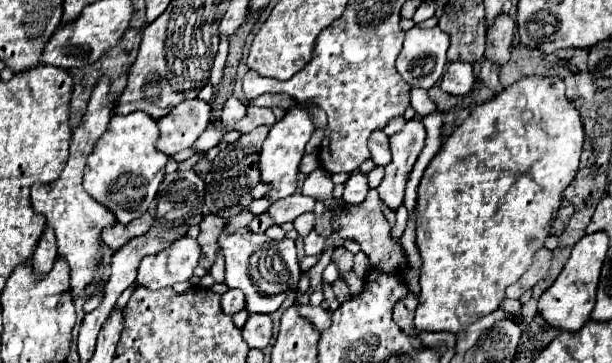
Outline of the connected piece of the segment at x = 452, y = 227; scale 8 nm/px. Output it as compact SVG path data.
M525 76L505 88L503 92L495 94L491 100L485 104L477 104L469 118L465 118L453 134L447 138L447 142L441 146L441 150L435 154L431 164L427 166L421 184L419 184L419 194L417 194L417 246L421 252L421 296L419 296L419 306L415 312L415 328L427 330L427 332L461 332L475 320L495 312L505 298L505 288L515 284L525 270L531 266L533 254L543 248L547 236L549 236L549 224L553 214L561 206L561 196L563 190L573 182L577 170L579 170L579 158L583 152L583 142L585 142L585 132L583 132L583 122L575 106L567 100L565 96L565 82L559 76Z

